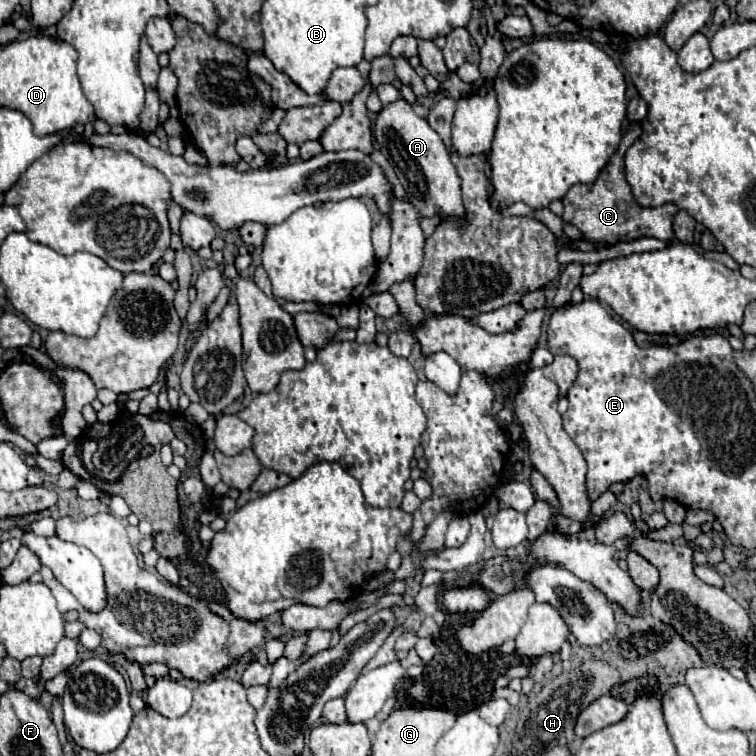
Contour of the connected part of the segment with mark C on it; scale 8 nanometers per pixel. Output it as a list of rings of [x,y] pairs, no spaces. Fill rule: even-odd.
[[[632,122],[630,128],[626,130],[626,134],[622,136],[618,150],[612,154],[610,162],[600,172],[596,182],[572,186],[562,200],[564,202],[562,220],[566,224],[576,226],[586,236],[586,240],[590,240],[590,242],[616,244],[616,242],[632,242],[632,240],[642,238],[642,236],[650,236],[650,238],[658,238],[658,240],[668,242],[668,238],[670,240],[674,238],[672,220],[674,220],[674,214],[678,212],[678,206],[676,204],[664,204],[664,206],[658,206],[658,208],[644,208],[644,206],[634,202],[630,184],[626,182],[624,152],[628,150],[628,146],[638,136],[640,136],[640,124]]]

